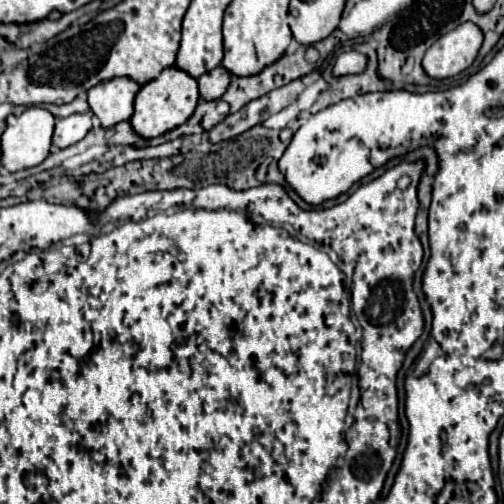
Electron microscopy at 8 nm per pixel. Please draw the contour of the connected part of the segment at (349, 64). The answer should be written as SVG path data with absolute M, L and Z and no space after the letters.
M345 52L337 58L335 66L333 66L333 76L341 78L341 76L351 76L351 74L361 74L367 68L367 56L361 52Z

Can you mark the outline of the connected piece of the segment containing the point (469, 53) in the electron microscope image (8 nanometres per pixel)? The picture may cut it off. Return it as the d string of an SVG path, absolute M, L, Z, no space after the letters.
M463 22L443 34L425 54L423 68L431 78L449 78L469 68L483 44L483 32L473 22Z

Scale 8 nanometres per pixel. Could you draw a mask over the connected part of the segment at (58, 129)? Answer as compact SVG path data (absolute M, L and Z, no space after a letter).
M71 114L67 118L57 120L55 124L55 134L53 134L53 144L57 148L67 148L87 136L91 130L91 114Z

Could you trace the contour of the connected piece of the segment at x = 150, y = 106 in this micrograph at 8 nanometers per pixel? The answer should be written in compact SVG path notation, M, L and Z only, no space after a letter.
M165 68L155 80L141 86L137 98L135 98L135 112L131 116L131 124L135 132L143 138L155 138L165 134L167 130L173 130L175 126L181 126L191 118L195 112L195 106L199 102L199 84L197 80L187 74L181 68Z

